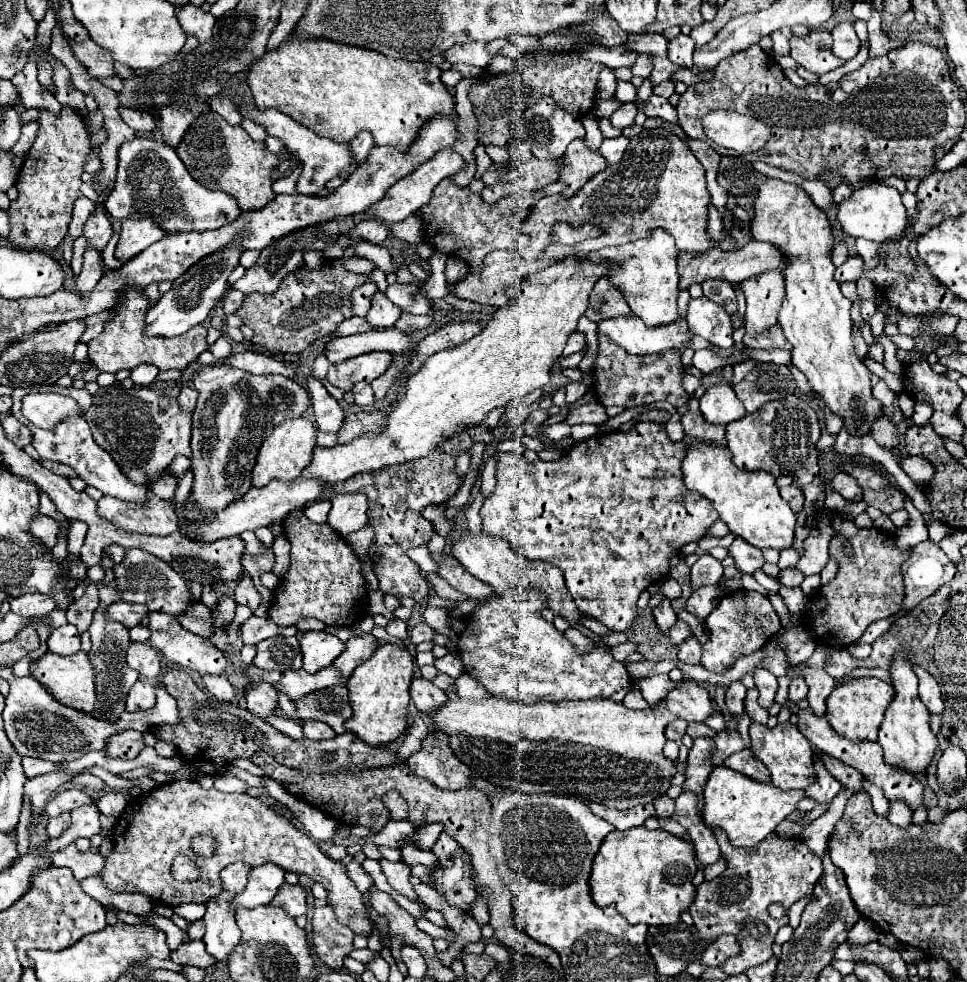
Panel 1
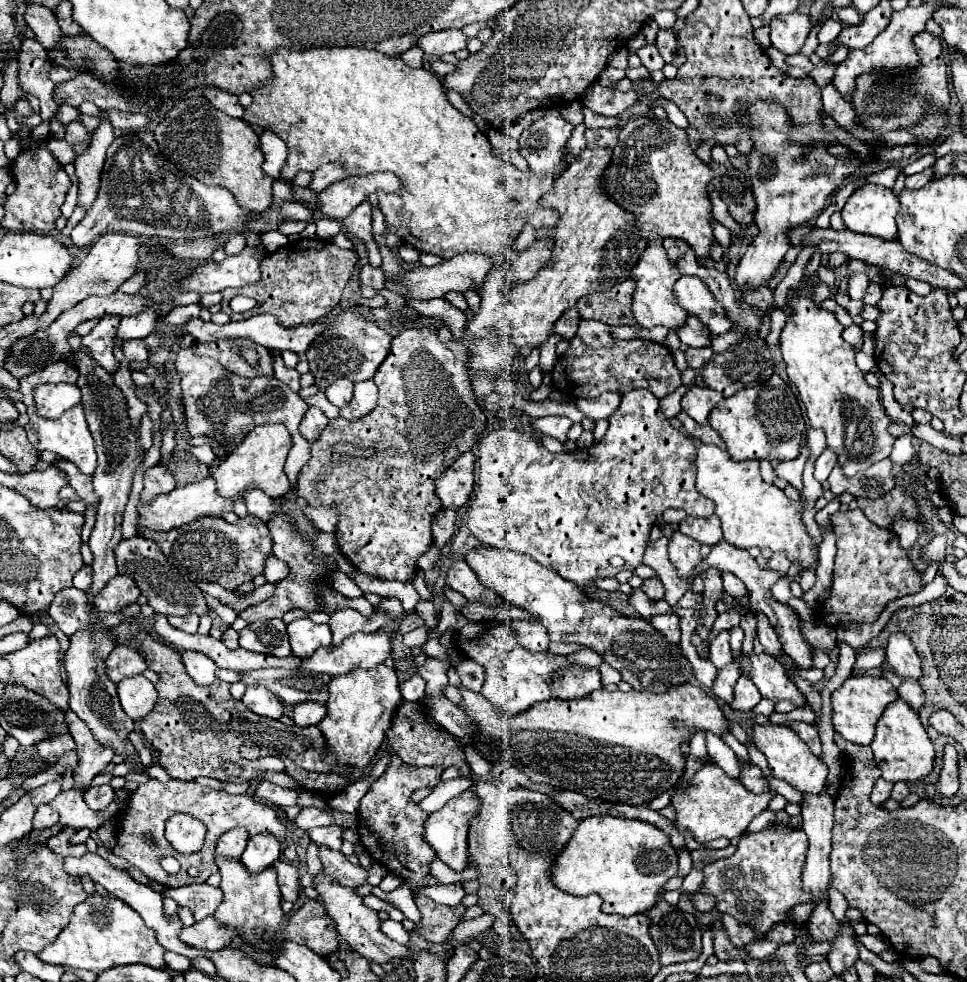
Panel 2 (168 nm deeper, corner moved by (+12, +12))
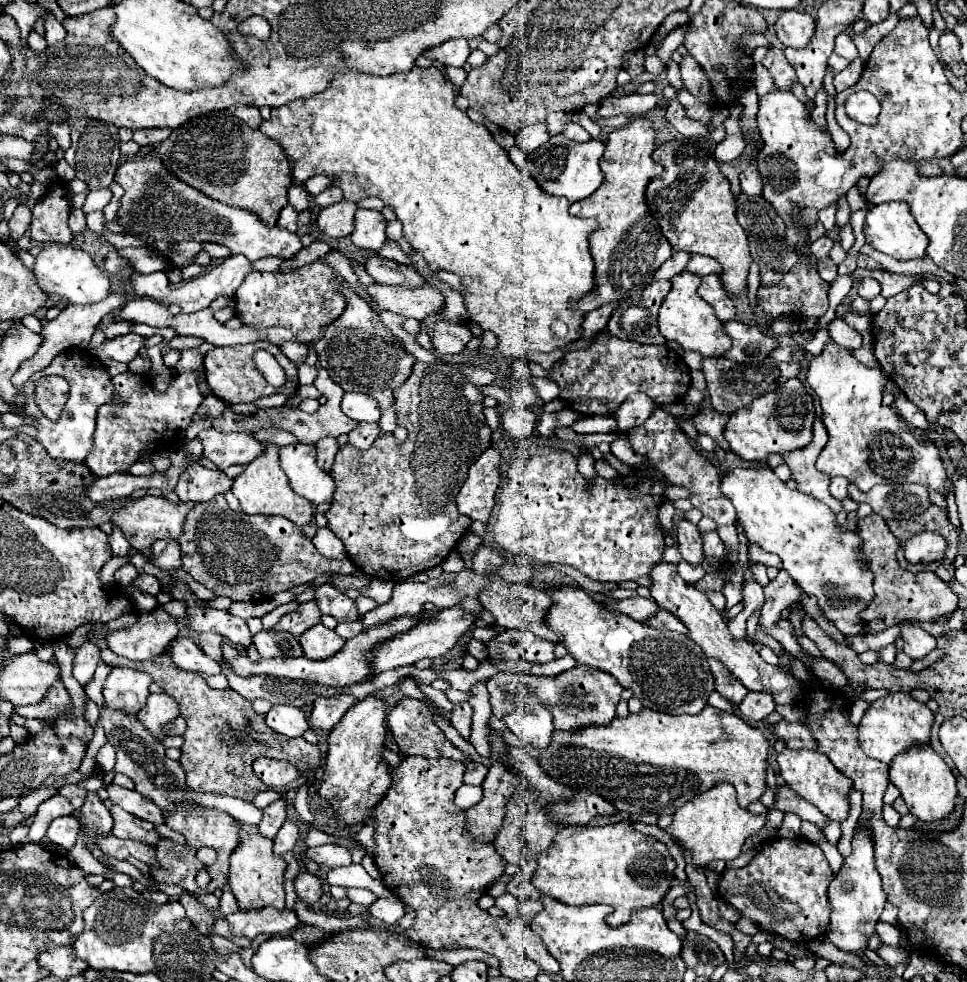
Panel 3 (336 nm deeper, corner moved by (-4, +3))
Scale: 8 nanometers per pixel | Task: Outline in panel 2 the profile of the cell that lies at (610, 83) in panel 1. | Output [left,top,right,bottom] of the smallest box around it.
[580,81,638,117]

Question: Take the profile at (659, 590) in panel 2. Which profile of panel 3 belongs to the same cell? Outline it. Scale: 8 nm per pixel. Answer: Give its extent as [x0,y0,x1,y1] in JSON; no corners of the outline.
[650,562,806,704]

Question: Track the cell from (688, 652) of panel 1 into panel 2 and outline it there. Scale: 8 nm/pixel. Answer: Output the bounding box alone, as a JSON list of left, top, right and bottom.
[650,613,680,643]

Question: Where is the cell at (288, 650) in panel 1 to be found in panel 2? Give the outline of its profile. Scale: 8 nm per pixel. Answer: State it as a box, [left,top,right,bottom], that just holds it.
[240,619,290,657]

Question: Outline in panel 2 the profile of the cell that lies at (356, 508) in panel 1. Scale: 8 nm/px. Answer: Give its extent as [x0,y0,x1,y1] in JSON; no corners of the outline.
[302,505,338,533]

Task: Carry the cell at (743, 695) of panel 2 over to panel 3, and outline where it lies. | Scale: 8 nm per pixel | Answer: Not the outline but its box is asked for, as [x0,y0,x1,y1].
[738,692,776,722]

